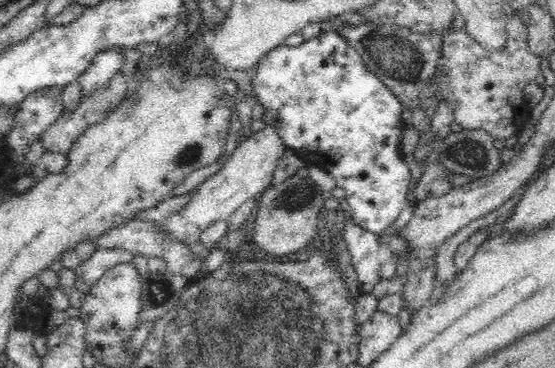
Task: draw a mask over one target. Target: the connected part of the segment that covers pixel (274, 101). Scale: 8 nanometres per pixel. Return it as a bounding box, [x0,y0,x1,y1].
[251,31,412,234]

